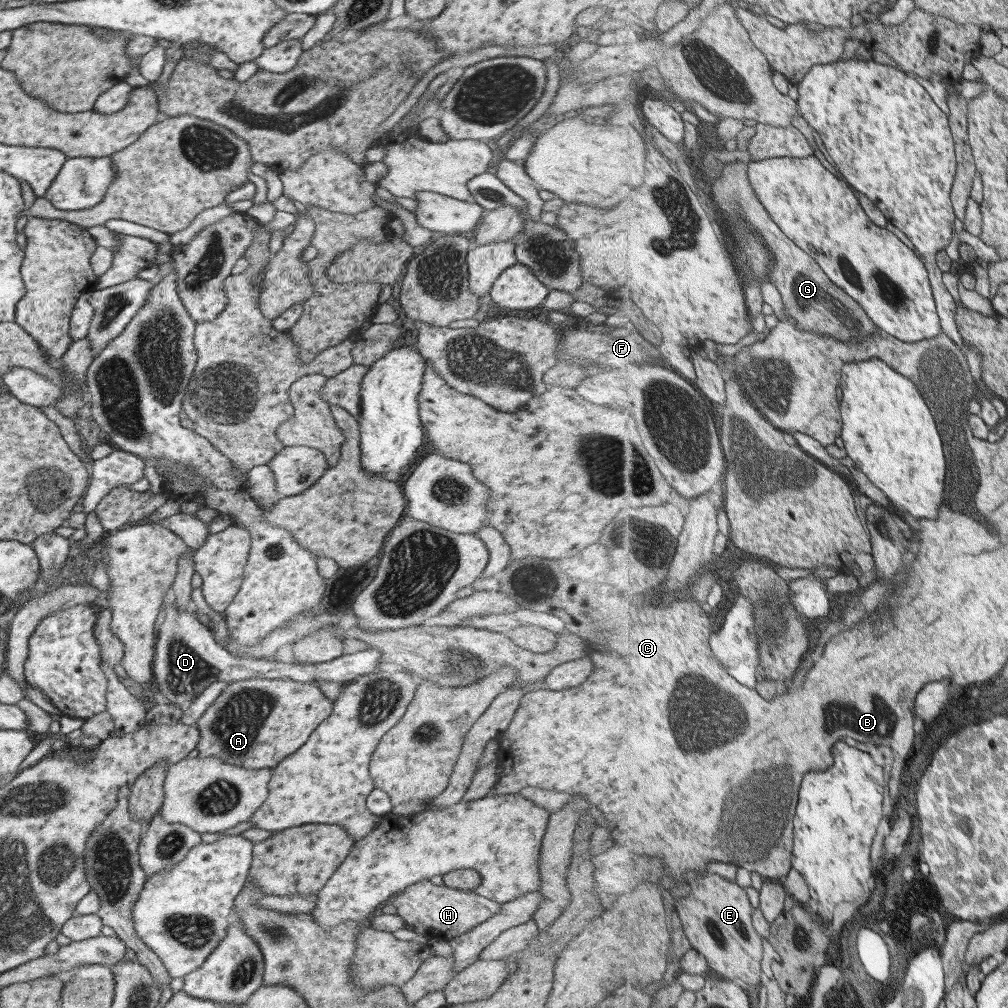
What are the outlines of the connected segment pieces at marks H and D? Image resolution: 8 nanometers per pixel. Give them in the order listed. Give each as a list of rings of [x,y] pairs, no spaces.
[[[428,881],[414,882],[413,885],[399,891],[399,894],[391,896],[389,904],[395,909],[395,915],[403,920],[407,929],[445,941],[492,918],[499,911],[500,906],[473,890],[449,890],[444,886],[430,886]]]
[[[170,595],[164,597],[164,602],[157,621],[158,630],[155,633],[154,658],[152,659],[151,681],[157,684],[157,692],[163,694],[168,703],[184,707],[211,682],[222,680],[238,681],[245,678],[288,678],[295,682],[317,686],[317,681],[340,682],[343,685],[353,681],[362,674],[374,673],[378,668],[380,654],[377,650],[364,649],[348,655],[341,655],[333,660],[321,663],[283,663],[281,661],[266,661],[250,657],[236,657],[220,647],[213,639],[212,633],[195,618],[195,608],[180,612],[174,608]]]

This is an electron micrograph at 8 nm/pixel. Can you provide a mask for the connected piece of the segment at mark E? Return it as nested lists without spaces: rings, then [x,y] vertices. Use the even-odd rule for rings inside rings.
[[[717,874],[696,877],[689,898],[677,902],[678,918],[692,949],[707,958],[710,973],[744,981],[750,988],[761,984],[764,938],[753,928],[753,906],[745,888]]]

